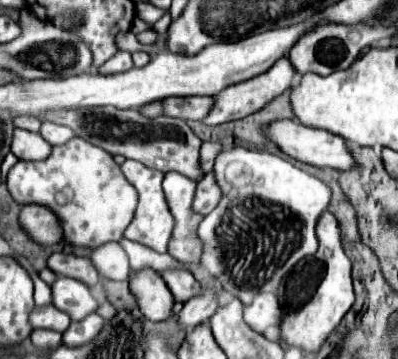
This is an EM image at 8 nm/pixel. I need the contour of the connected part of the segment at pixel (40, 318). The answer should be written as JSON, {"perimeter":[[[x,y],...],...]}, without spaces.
{"perimeter":[[[46,305],[46,307],[36,307],[30,313],[30,323],[36,329],[52,329],[64,333],[70,325],[70,317],[64,311],[56,309],[54,305]]]}

